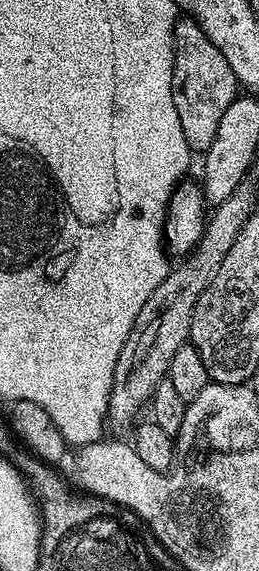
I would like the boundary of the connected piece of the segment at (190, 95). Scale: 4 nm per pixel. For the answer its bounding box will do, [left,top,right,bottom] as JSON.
[172,18,240,154]

